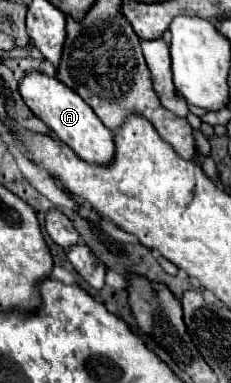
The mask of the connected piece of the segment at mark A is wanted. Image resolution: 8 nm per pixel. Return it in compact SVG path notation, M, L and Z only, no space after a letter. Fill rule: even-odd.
M29 71L19 83L19 93L23 95L27 107L31 107L31 111L35 111L35 115L39 115L39 119L43 119L43 123L47 123L47 127L81 159L99 165L109 163L113 159L113 133L97 119L91 107L79 95L75 95L75 91L71 91L65 83L41 71Z

